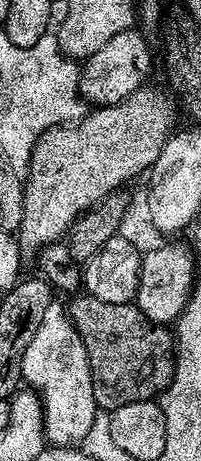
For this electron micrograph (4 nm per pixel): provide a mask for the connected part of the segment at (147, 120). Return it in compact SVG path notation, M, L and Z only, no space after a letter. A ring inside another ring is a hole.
M142 85L141 89L136 90L127 100L119 104L98 106L90 109L84 118L72 124L62 124L53 127L52 130L46 130L41 139L33 145L29 156L27 177L23 182L25 199L23 200L23 220L19 231L22 251L37 252L52 245L53 242L62 241L82 214L86 214L93 206L99 205L113 191L122 189L128 178L141 173L144 175L152 167L163 144L178 125L176 122L179 102L168 89L156 90L149 85Z

